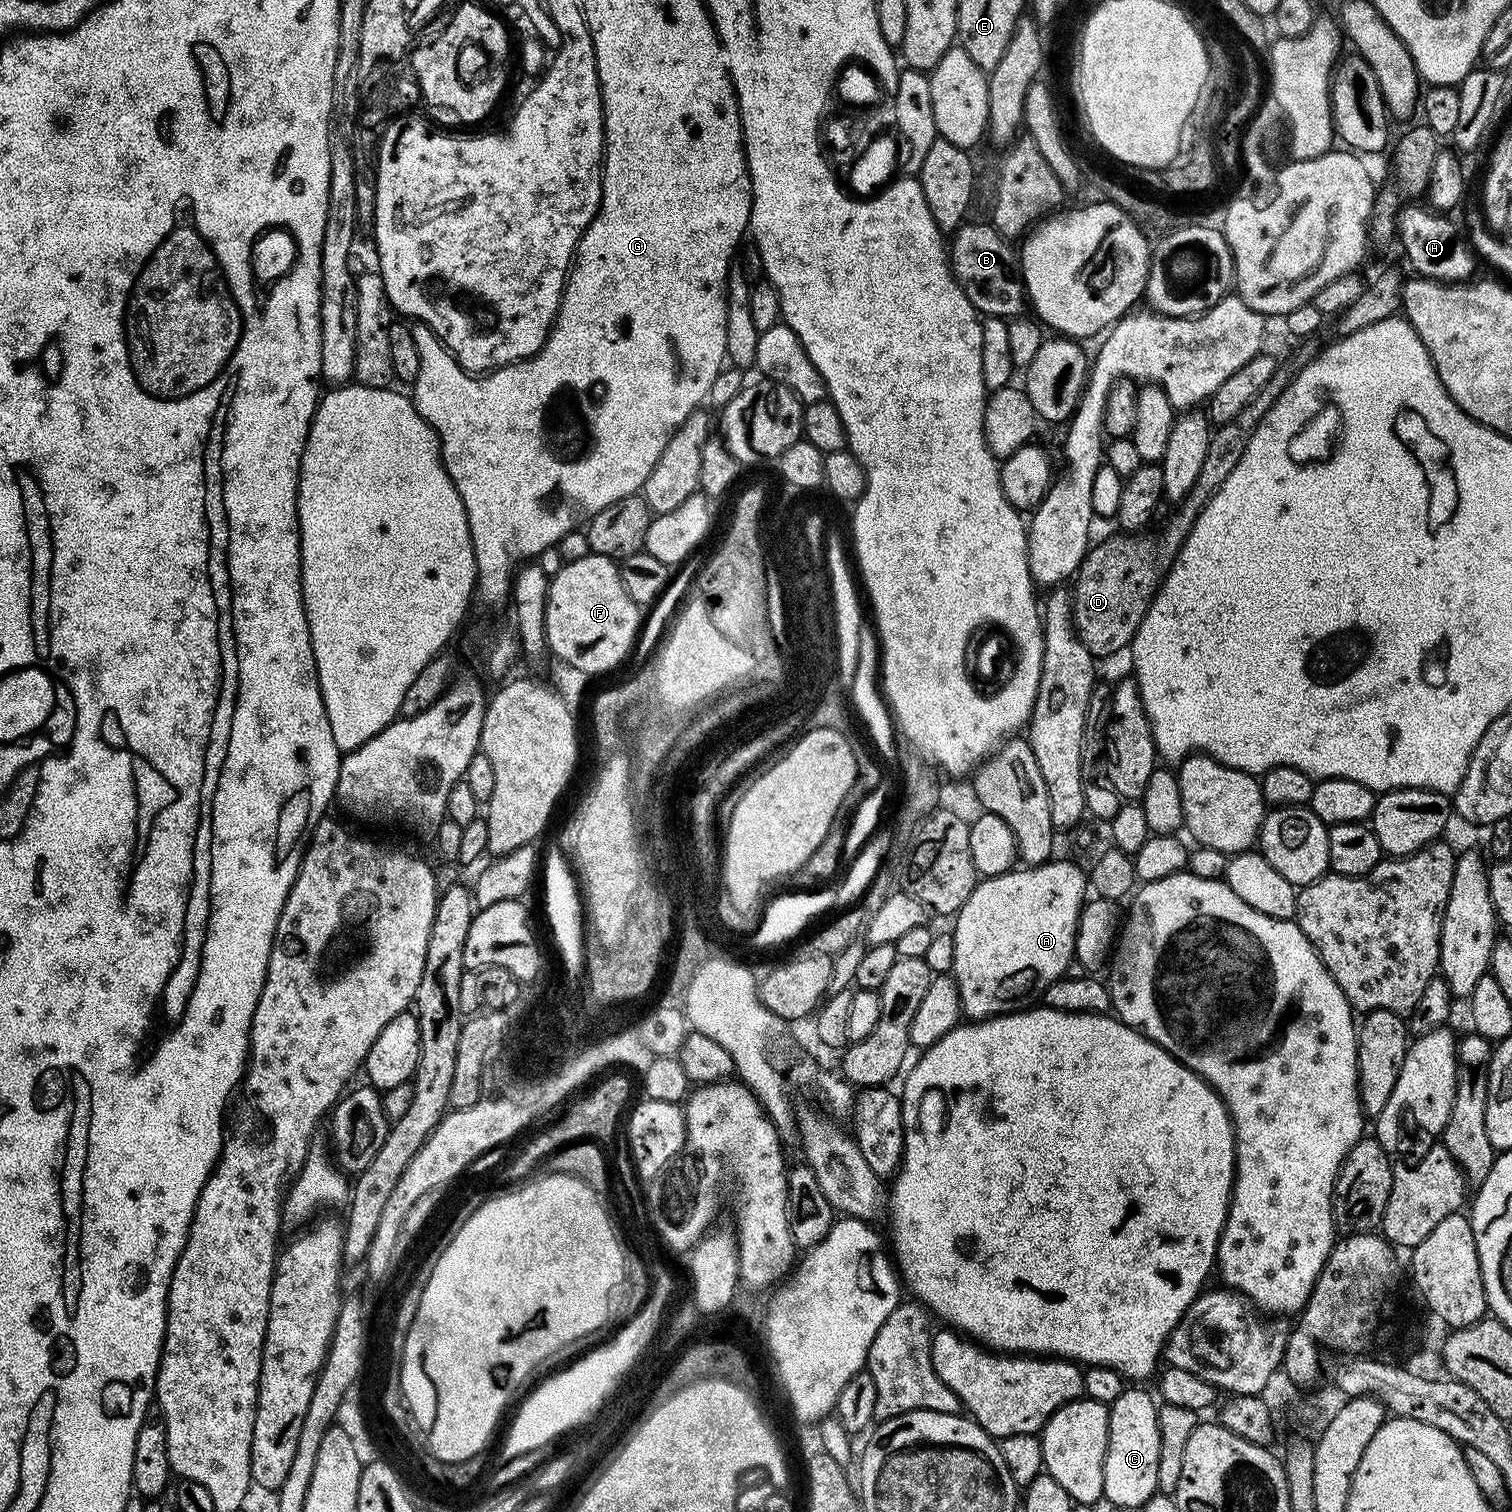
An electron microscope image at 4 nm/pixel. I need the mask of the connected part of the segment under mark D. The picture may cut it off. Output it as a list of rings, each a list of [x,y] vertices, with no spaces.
[[[1119,534],[1104,540],[1101,544],[1093,543],[1084,556],[1080,568],[1074,573],[1074,583],[1071,585],[1072,626],[1076,636],[1085,646],[1092,649],[1093,656],[1103,658],[1112,656],[1129,647],[1136,637],[1142,618],[1152,605],[1152,598],[1162,583],[1162,569],[1165,567],[1164,556],[1160,553],[1160,544],[1151,540],[1148,534]]]

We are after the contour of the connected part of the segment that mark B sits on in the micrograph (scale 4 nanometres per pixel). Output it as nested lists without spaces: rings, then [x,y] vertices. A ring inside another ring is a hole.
[[[965,222],[951,233],[950,263],[952,275],[960,283],[960,289],[970,298],[981,317],[998,316],[1016,318],[1026,308],[1024,274],[1020,268],[1020,253],[1009,237],[1003,236],[991,223]]]

